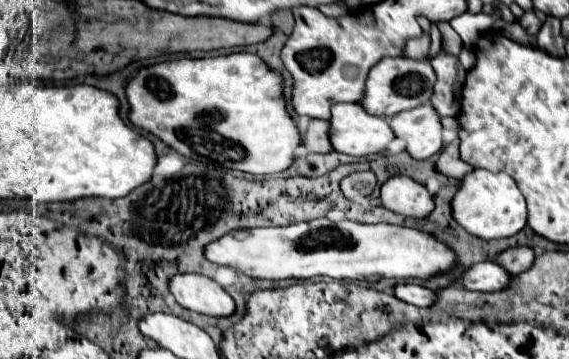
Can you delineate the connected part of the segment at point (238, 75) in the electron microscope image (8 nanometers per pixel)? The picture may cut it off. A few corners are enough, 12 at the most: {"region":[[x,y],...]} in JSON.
{"region":[[238,52],[146,66],[132,124],[250,174],[294,164],[282,74]]}

